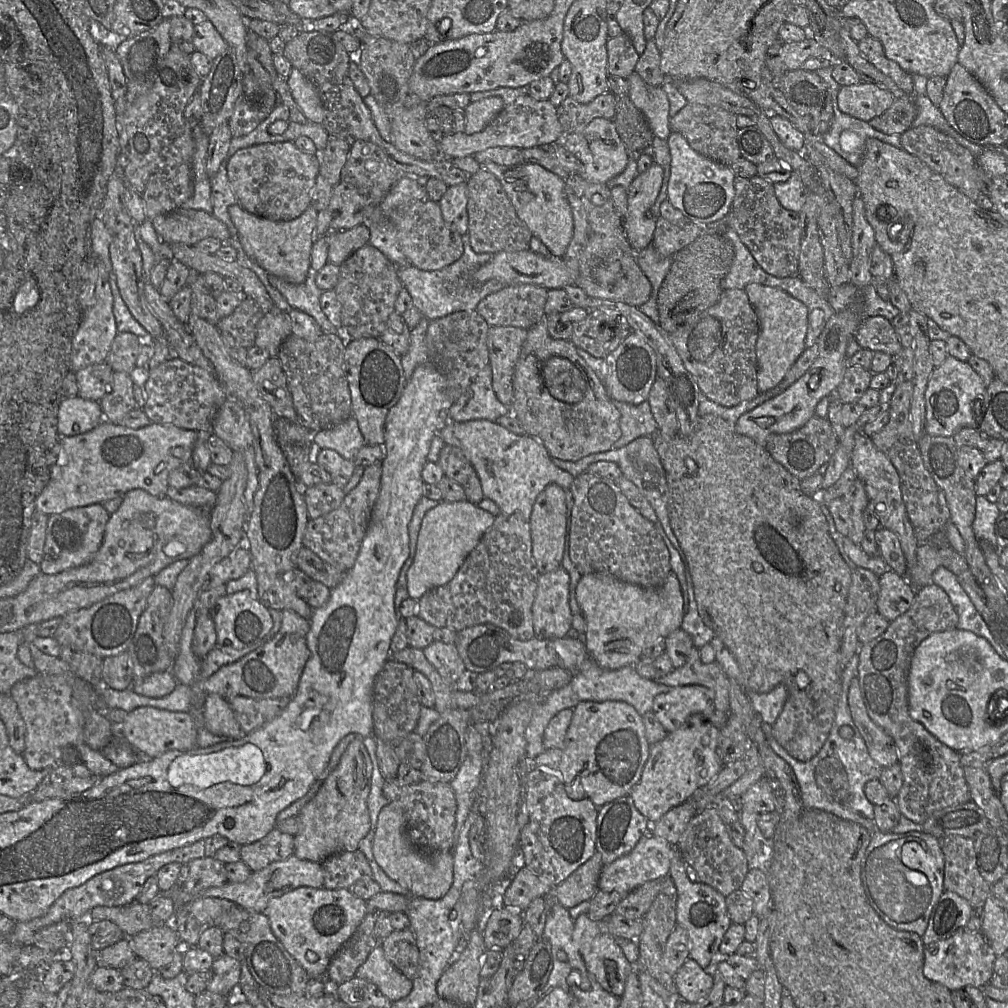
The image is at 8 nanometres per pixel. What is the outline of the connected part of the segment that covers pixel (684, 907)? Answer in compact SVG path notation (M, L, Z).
M674 847L668 875L677 890L676 922L685 929L689 939L689 958L696 961L705 971L712 970L719 955L722 939L732 924L725 897L713 887L700 881L691 881L686 871L688 865Z

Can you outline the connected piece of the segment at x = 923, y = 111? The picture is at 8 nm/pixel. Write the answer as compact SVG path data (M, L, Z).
M927 95L914 96L917 115L913 121L913 127L920 125L932 126L954 138L960 145L967 148L975 158L983 151L982 146L968 141L950 126L938 106L935 106Z

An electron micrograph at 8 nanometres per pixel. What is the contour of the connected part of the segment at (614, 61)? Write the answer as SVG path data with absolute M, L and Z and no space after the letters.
M626 34L608 39L607 55L609 76L617 76L624 79L627 79L634 71L640 57Z

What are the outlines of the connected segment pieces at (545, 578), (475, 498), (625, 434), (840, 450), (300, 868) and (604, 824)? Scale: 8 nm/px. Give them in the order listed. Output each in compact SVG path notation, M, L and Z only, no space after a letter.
M561 566L539 576L532 605L535 638L563 638L572 629L569 593L570 576Z
M445 444L437 463L441 466L444 476L461 485L468 501L477 505L485 498L480 479L461 449Z
M614 401L620 413L621 436L613 444L612 450L620 449L640 437L654 437L659 429L648 402L638 405Z
M881 404L866 408L854 425L845 428L844 435L841 437L834 455L827 463L827 470L823 476L821 490L828 489L834 485L843 472L850 466L850 456L854 446L855 436L861 433L863 427L872 421L882 408L883 406Z
M293 854L285 860L273 862L261 870L252 872L248 879L241 883L227 882L222 886L209 888L198 895L185 892L181 886L160 894L171 898L176 906L186 905L196 898L211 897L229 900L242 908L255 912L264 912L272 898L282 896L300 887L321 888L323 883L324 876L321 863L301 860Z
M629 796L620 797L599 808L595 848L601 854L604 866L630 852L640 838L650 832L650 827L650 822L639 812Z

